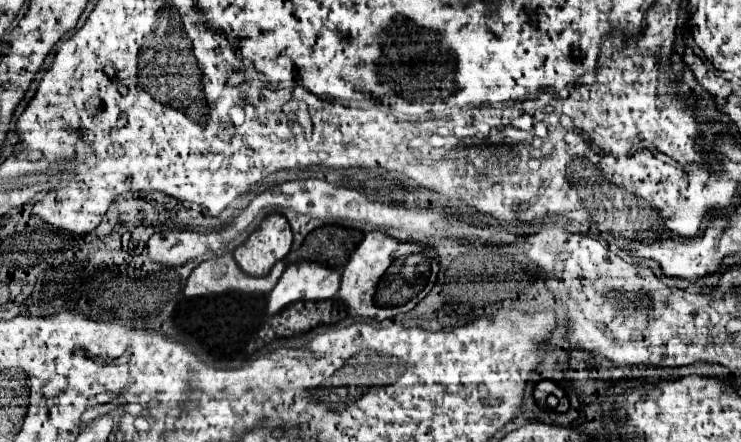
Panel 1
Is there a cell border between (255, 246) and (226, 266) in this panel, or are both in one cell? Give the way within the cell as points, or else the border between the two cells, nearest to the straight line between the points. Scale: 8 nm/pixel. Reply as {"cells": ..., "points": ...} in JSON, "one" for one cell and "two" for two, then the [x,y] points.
{"cells":"two","points":[[233,254],[238,267],[244,273],[255,278],[265,277],[278,261],[283,261]]}

